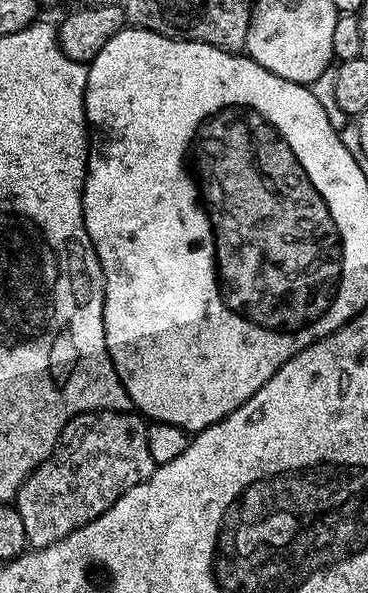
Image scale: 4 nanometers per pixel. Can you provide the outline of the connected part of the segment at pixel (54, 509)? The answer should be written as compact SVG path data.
M85 412L66 423L54 452L39 464L20 486L16 507L20 522L24 522L26 543L31 549L47 548L60 542L68 534L80 530L88 522L100 518L132 486L147 480L156 467L148 450L147 421L129 412Z

